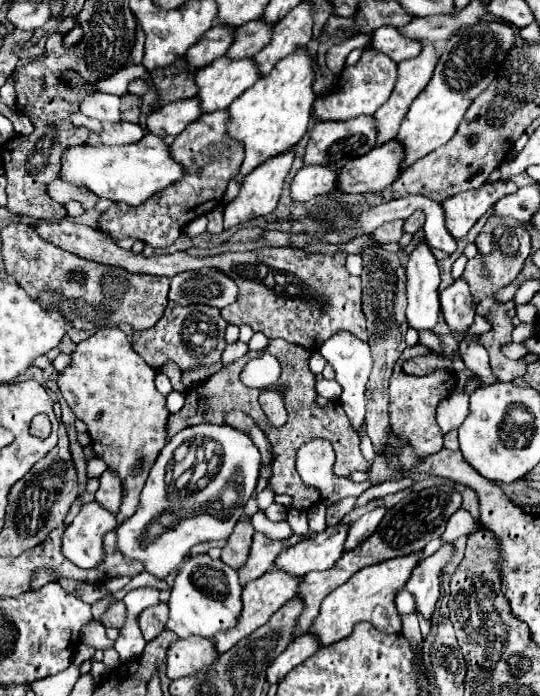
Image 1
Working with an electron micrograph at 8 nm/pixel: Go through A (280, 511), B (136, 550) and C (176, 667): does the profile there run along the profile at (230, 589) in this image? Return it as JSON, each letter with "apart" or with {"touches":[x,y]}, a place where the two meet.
{"A":"apart","B":{"touches":[183,561]},"C":{"touches":[195,635]}}

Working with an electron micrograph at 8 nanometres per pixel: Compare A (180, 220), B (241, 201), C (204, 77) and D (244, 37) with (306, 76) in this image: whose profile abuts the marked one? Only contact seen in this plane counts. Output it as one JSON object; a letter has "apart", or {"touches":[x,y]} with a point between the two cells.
{"A":{"touches":[235,142]},"B":{"touches":[265,162]},"C":{"touches":[242,92]},"D":"apart"}

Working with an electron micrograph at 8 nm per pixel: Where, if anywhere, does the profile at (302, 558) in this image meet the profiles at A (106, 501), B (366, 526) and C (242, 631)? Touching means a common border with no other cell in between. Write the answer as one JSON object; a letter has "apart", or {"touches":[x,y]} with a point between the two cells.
{"A":"apart","B":{"touches":[345,539]},"C":{"touches":[286,574]}}

